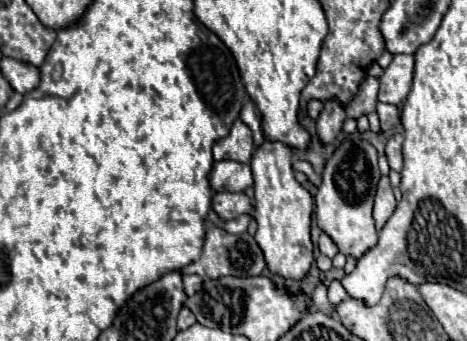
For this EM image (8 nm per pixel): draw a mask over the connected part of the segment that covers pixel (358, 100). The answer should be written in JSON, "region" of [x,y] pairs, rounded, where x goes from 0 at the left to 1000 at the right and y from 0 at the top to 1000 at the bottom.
{"region":[[[782,223],[782,235],[769,252],[769,270],[760,276],[760,287],[739,311],[739,328],[747,346],[769,346],[773,334],[790,334],[803,323],[807,305],[807,229],[799,223]]]}

